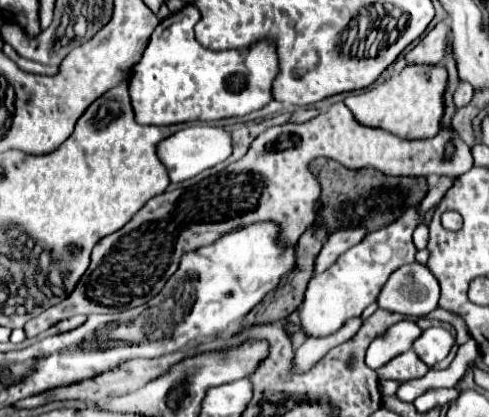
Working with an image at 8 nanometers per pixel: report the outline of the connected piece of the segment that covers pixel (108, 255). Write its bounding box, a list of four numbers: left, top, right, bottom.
[27,103,473,337]

